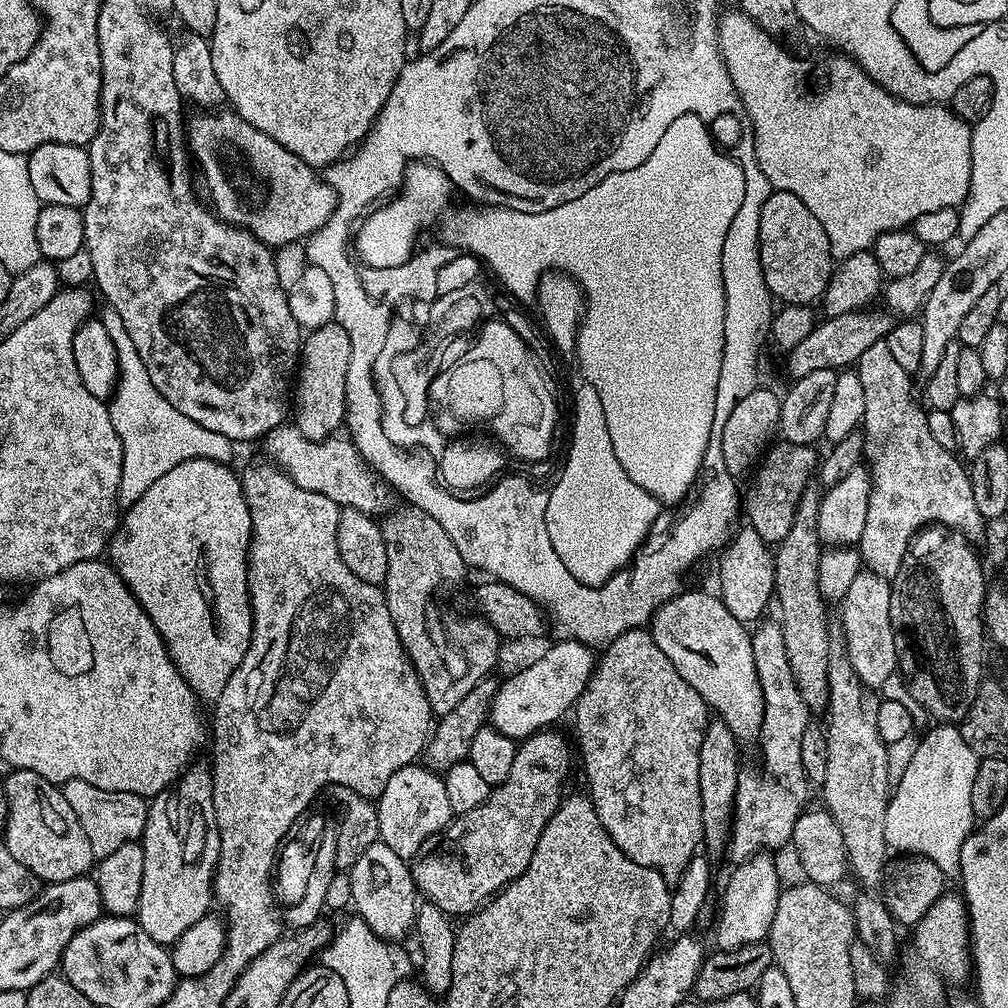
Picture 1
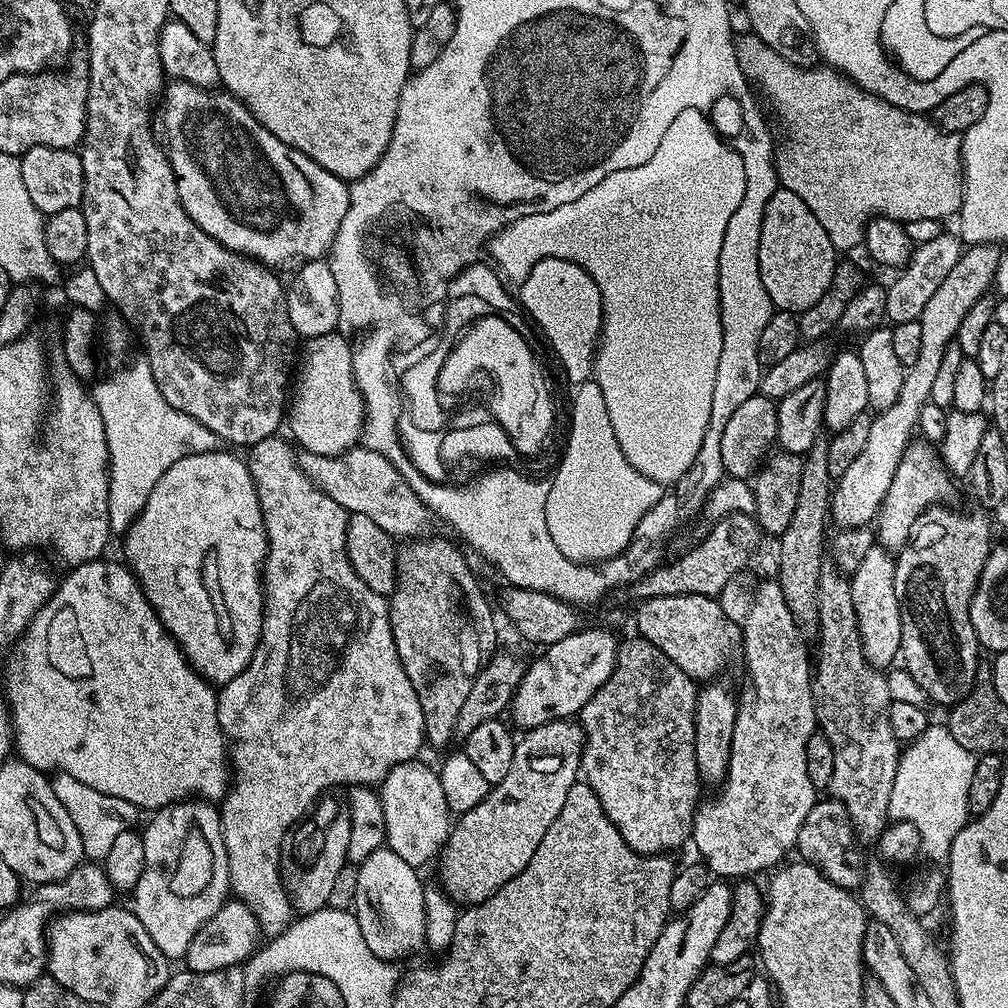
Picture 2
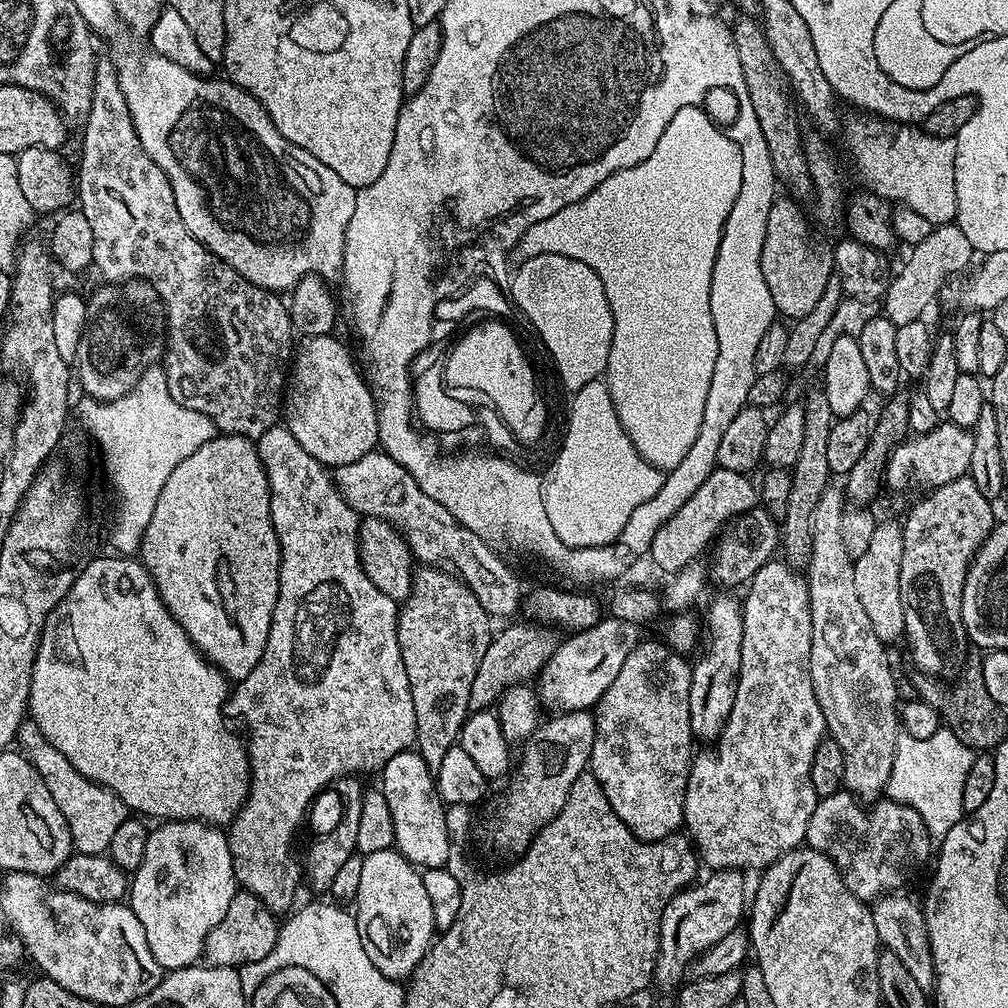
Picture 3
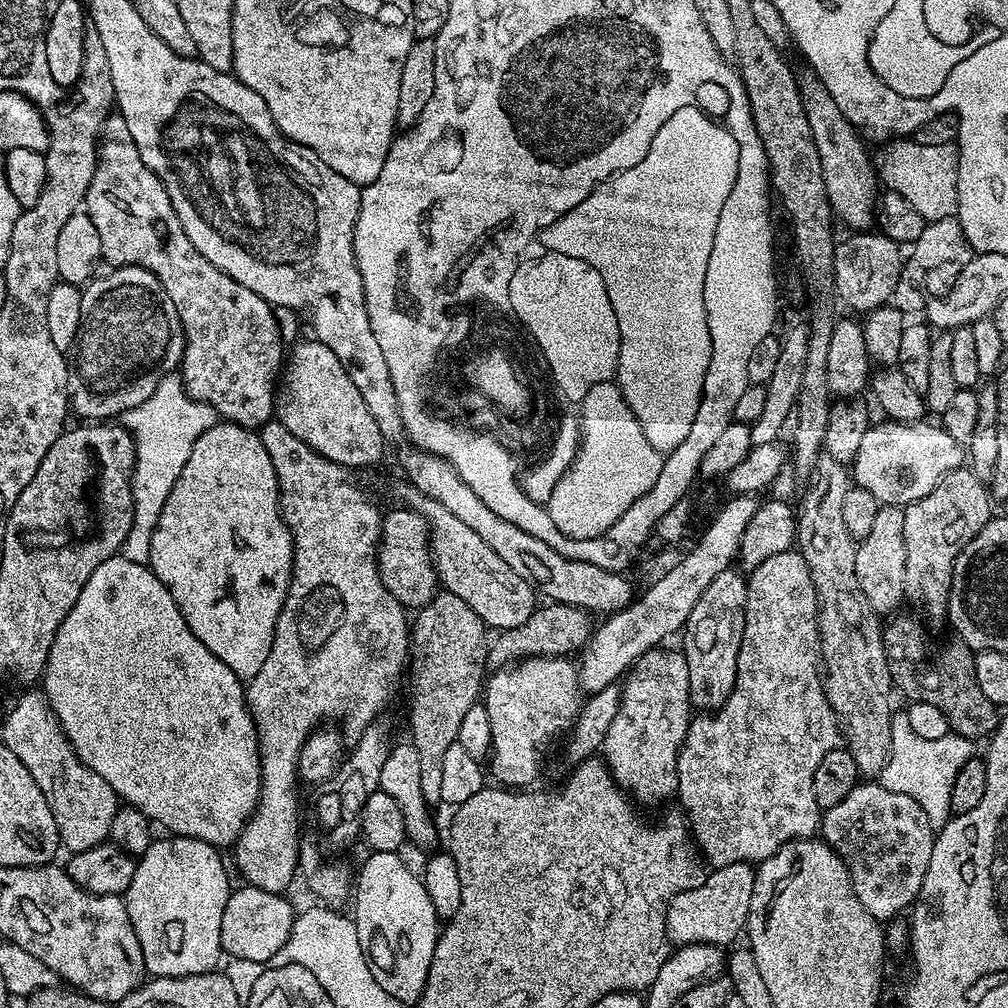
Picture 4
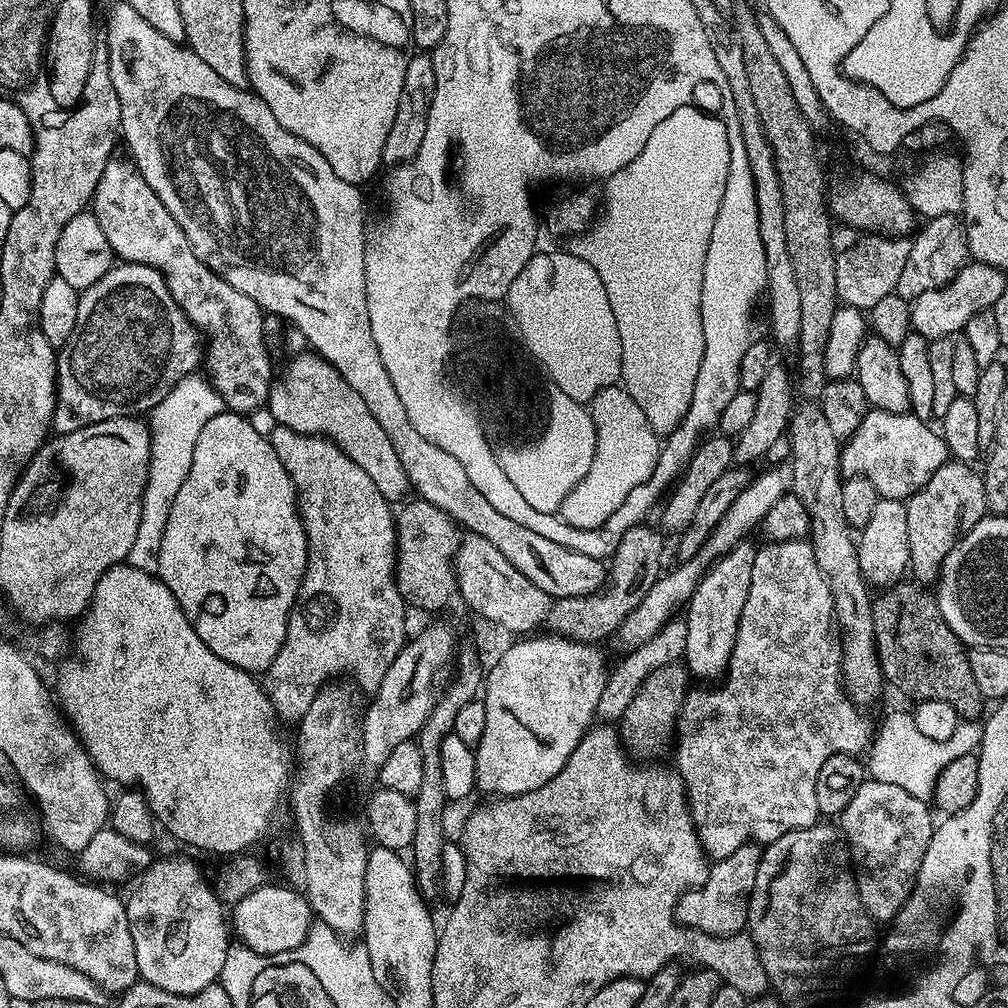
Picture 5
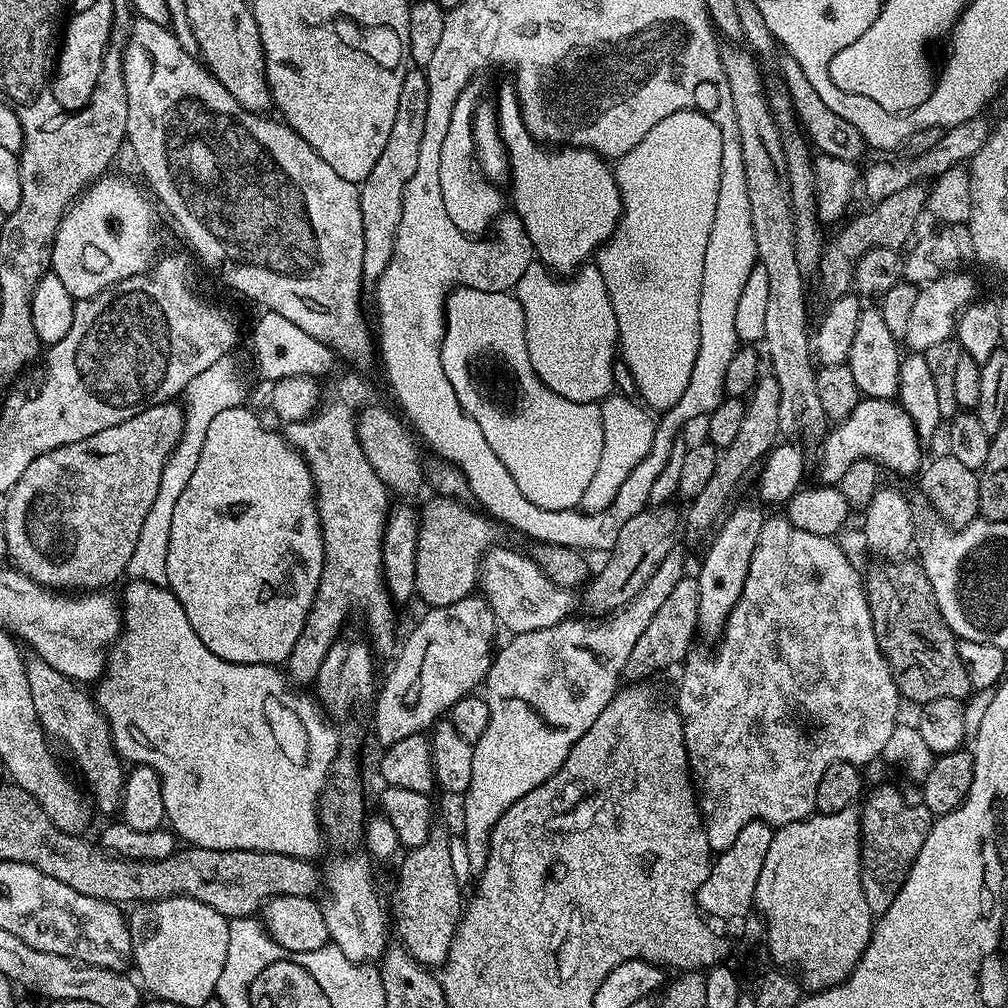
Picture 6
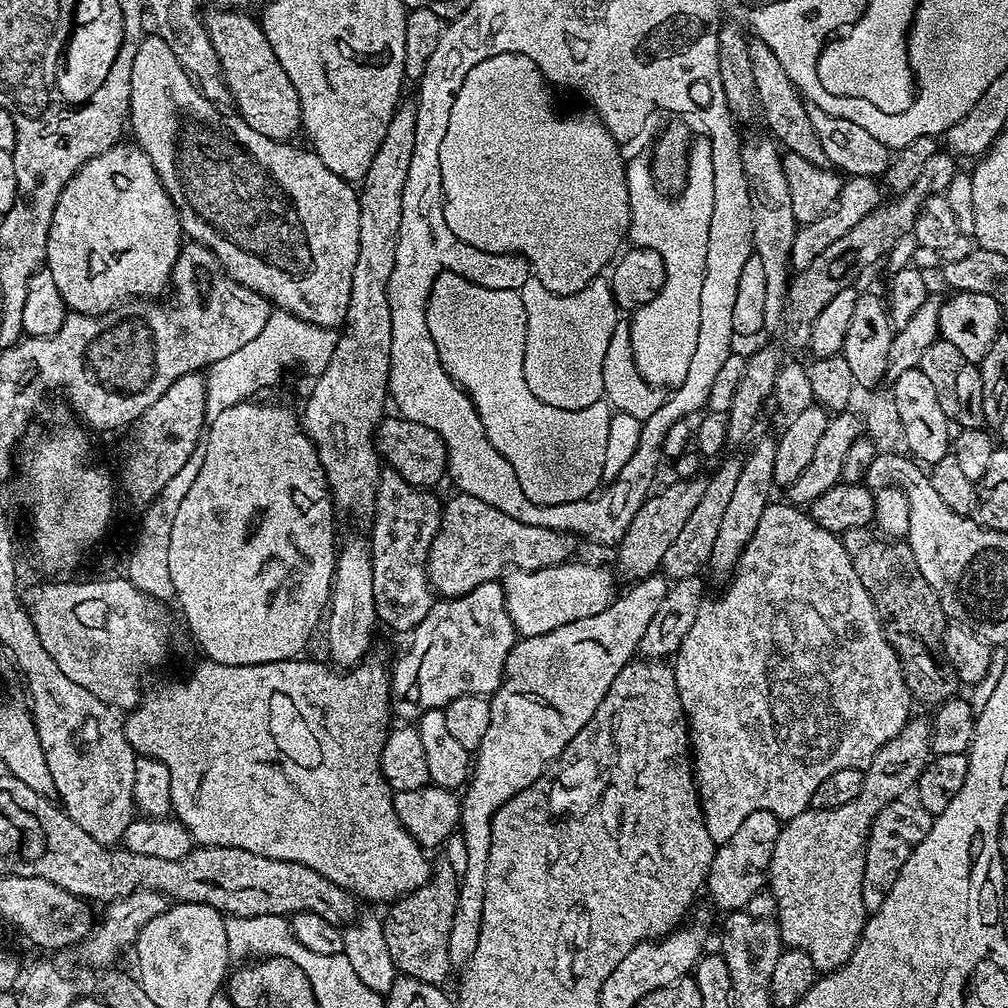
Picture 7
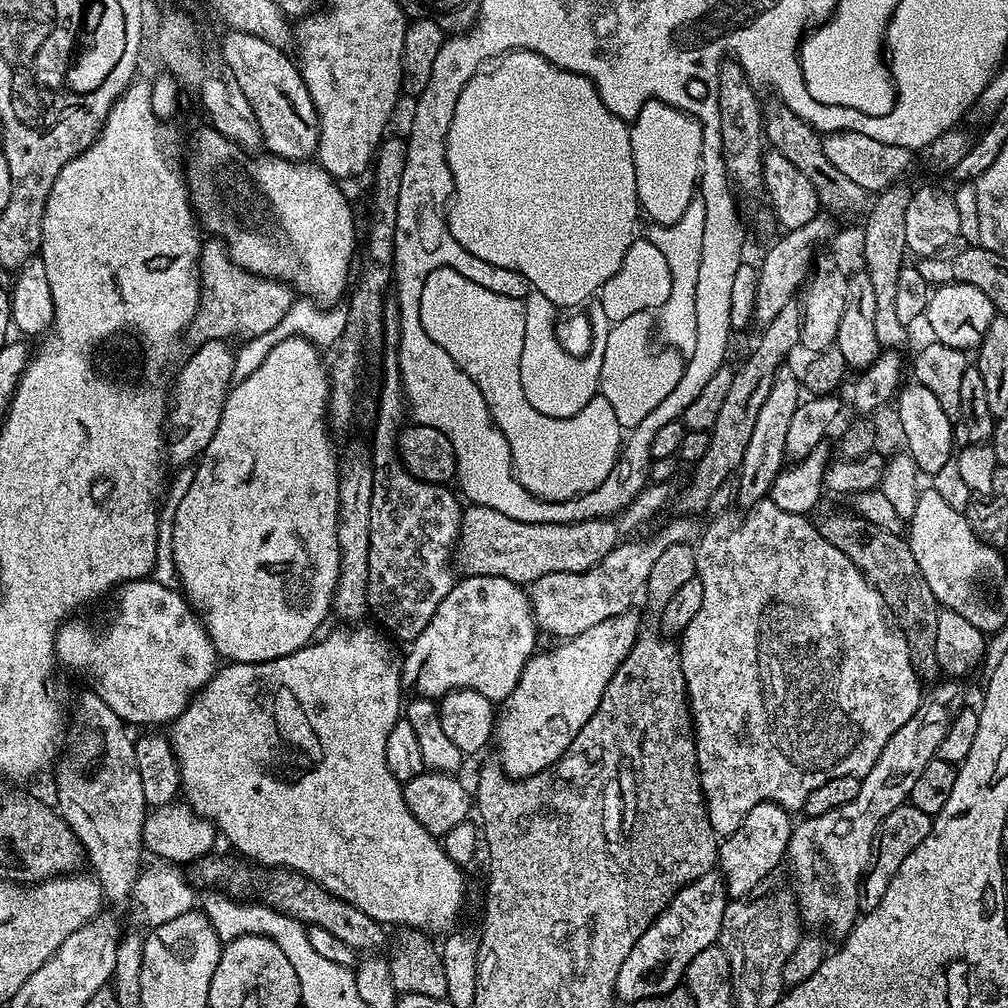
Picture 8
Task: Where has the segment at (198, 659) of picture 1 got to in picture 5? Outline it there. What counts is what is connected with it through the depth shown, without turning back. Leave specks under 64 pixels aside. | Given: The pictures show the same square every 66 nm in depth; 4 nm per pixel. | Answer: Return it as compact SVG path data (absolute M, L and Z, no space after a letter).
M223 411L219 412L206 426L202 426L202 434L198 434L198 446L194 446L194 458L190 462L190 474L186 474L186 482L182 482L182 487L178 489L178 495L170 506L170 518L166 518L166 534L162 534L162 550L158 550L158 566L155 575L159 576L161 582L167 586L174 598L178 598L178 606L186 614L190 626L210 646L218 658L238 666L242 670L253 674L263 673L282 650L282 642L286 638L286 626L288 625L288 615L292 613L292 607L296 604L296 595L300 589L302 578L306 574L308 565L308 539L304 523L300 521L300 509L296 502L296 487L286 474L286 466L278 462L278 454L274 454L274 446L267 435L264 436L251 424L247 415L239 412Z

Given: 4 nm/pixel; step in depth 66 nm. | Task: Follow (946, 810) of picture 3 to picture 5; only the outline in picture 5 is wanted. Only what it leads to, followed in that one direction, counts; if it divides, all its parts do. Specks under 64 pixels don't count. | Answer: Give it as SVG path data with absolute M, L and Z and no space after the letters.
M892 710L884 718L880 728L877 727L875 736L873 737L871 746L868 750L870 754L869 760L866 760L866 768L871 779L880 782L893 783L902 790L906 790L908 794L914 795L916 798L922 798L931 801L934 786L937 784L938 776L942 770L946 768L954 760L954 758L962 757L964 754L976 752L981 744L982 734L984 733L984 725L978 720L962 720L958 729L954 730L954 734L943 742L935 742L934 738L924 737L919 732L918 726L914 724L914 718L911 711Z

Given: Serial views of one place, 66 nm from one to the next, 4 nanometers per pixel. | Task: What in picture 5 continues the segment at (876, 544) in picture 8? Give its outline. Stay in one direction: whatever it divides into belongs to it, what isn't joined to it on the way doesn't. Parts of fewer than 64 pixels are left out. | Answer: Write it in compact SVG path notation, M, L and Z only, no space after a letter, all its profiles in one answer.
M904 583L885 587L872 606L872 629L881 677L887 683L889 680L902 695L913 696L913 701L950 702L960 717L979 717L986 701L970 671L968 648L942 618L935 595L919 583Z

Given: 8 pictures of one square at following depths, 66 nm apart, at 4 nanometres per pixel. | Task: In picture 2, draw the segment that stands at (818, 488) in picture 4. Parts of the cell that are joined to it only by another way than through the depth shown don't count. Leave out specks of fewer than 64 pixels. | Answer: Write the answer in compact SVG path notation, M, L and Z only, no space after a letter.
M825 566L821 570L818 578L817 592L817 622L815 627L820 630L820 641L816 644L816 652L814 648L814 671L812 672L812 697L816 703L816 723L819 731L824 733L825 738L830 742L830 746L834 746L834 778L830 789L831 799L842 802L842 806L846 806L846 814L850 814L852 826L856 830L857 837L861 841L876 840L885 835L886 829L889 827L890 819L888 811L890 810L890 794L894 787L895 772L898 770L898 764L902 751L901 741L894 738L894 730L890 730L890 706L892 705L892 695L888 689L888 677L881 669L875 668L866 658L864 647L862 646L862 638L858 630L858 618L854 614L854 598L852 597L852 585L849 577L841 572L835 566Z

